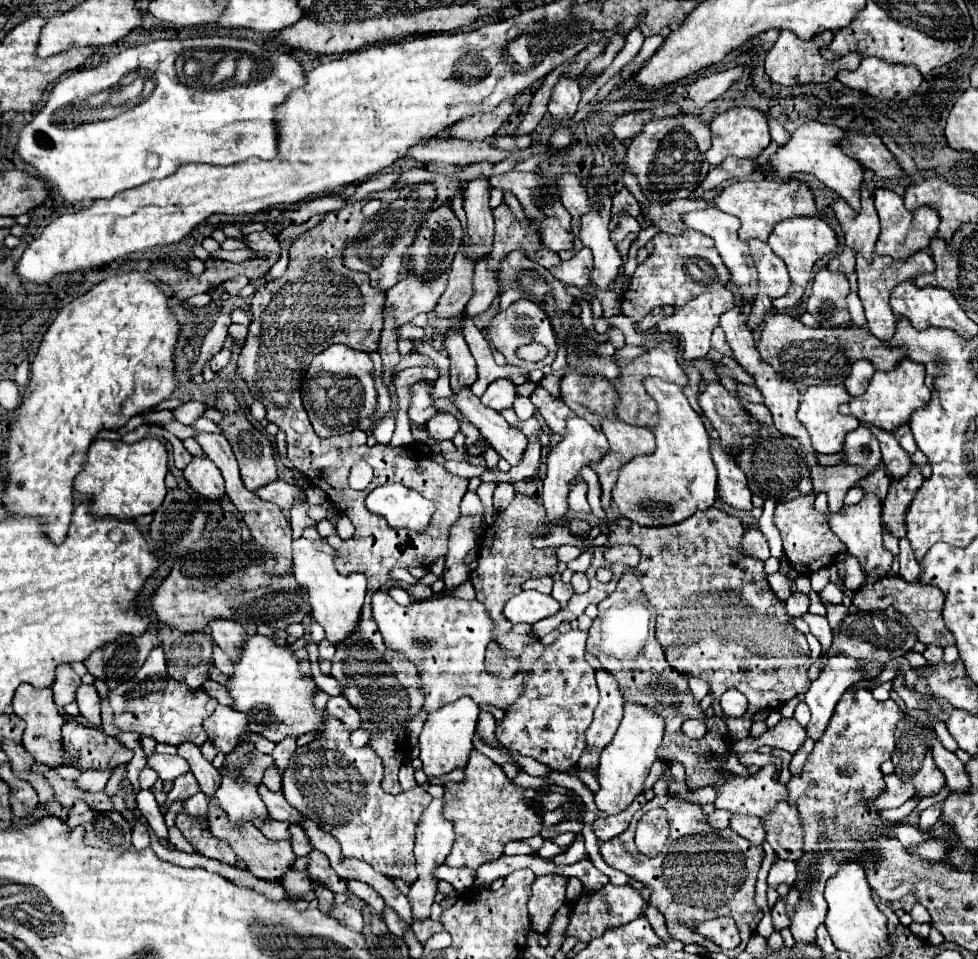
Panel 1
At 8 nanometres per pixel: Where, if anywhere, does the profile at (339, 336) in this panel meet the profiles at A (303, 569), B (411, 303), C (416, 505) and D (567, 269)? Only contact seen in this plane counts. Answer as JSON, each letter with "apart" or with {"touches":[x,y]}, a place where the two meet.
{"A":{"touches":[351,573]},"B":{"touches":[384,299]},"C":{"touches":[407,488]},"D":"apart"}

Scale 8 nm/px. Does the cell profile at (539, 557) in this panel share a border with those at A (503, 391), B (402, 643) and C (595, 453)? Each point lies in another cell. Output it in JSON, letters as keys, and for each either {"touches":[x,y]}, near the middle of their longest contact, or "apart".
{"A":"apart","B":{"touches":[490,617]},"C":{"touches":[548,530]}}

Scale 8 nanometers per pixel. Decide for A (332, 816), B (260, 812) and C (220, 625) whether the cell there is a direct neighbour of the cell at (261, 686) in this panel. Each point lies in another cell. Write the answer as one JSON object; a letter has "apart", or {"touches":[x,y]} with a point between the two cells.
{"A":{"touches":[322,724]},"B":{"touches":[262,735]},"C":{"touches":[240,645]}}

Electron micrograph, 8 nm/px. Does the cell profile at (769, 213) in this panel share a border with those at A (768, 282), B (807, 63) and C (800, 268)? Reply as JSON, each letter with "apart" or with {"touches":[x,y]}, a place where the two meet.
{"A":{"touches":[757,238]},"B":"apart","C":{"touches":[786,218]}}

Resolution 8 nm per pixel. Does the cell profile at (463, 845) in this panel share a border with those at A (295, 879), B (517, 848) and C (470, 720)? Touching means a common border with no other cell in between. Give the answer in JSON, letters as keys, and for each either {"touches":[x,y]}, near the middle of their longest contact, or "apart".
{"A":"apart","B":{"touches":[508,842]},"C":{"touches":[469,757]}}

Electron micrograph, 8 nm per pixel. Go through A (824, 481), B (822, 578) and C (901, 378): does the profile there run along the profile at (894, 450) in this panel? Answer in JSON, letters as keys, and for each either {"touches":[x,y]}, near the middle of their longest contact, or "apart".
{"A":{"touches":[876,441]},"B":"apart","C":{"touches":[878,426]}}

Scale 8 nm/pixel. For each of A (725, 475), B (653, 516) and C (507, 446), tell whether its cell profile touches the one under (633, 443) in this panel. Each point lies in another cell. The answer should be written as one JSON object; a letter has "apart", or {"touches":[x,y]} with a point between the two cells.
{"A":"apart","B":{"touches":[630,460]},"C":"apart"}

